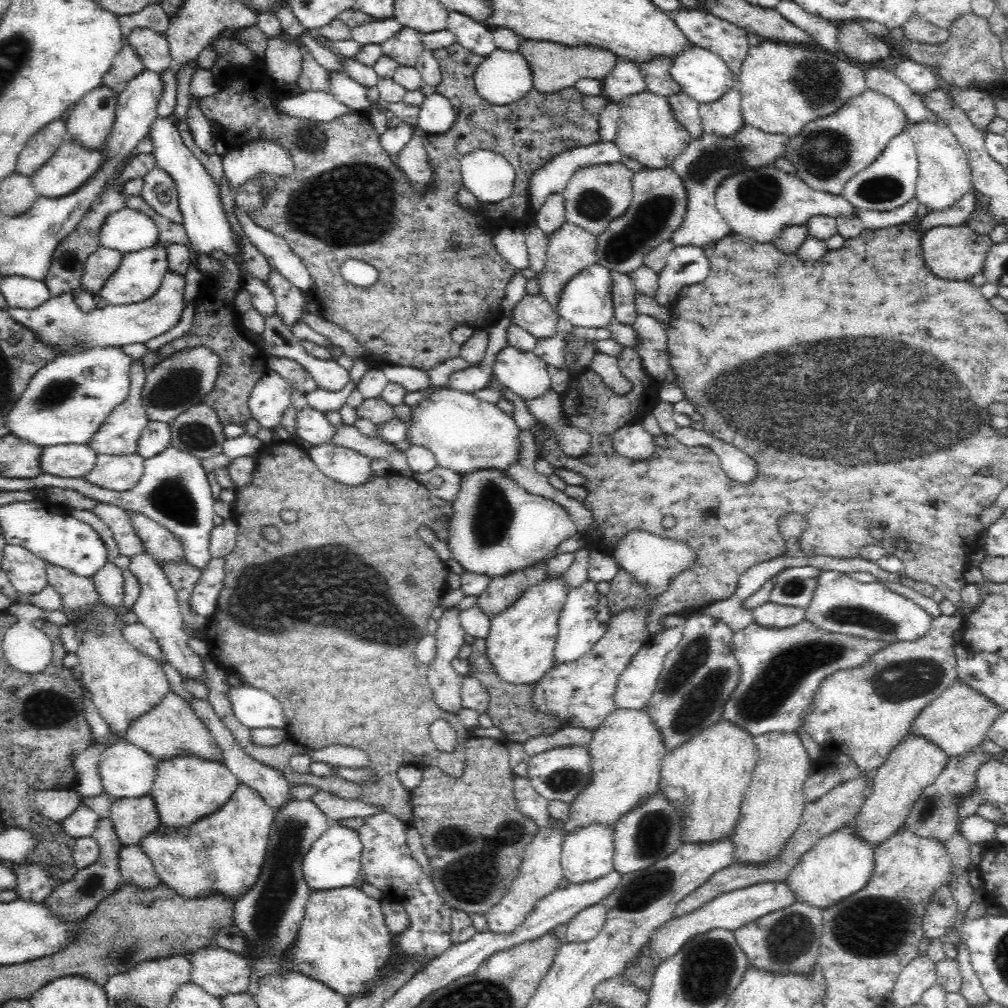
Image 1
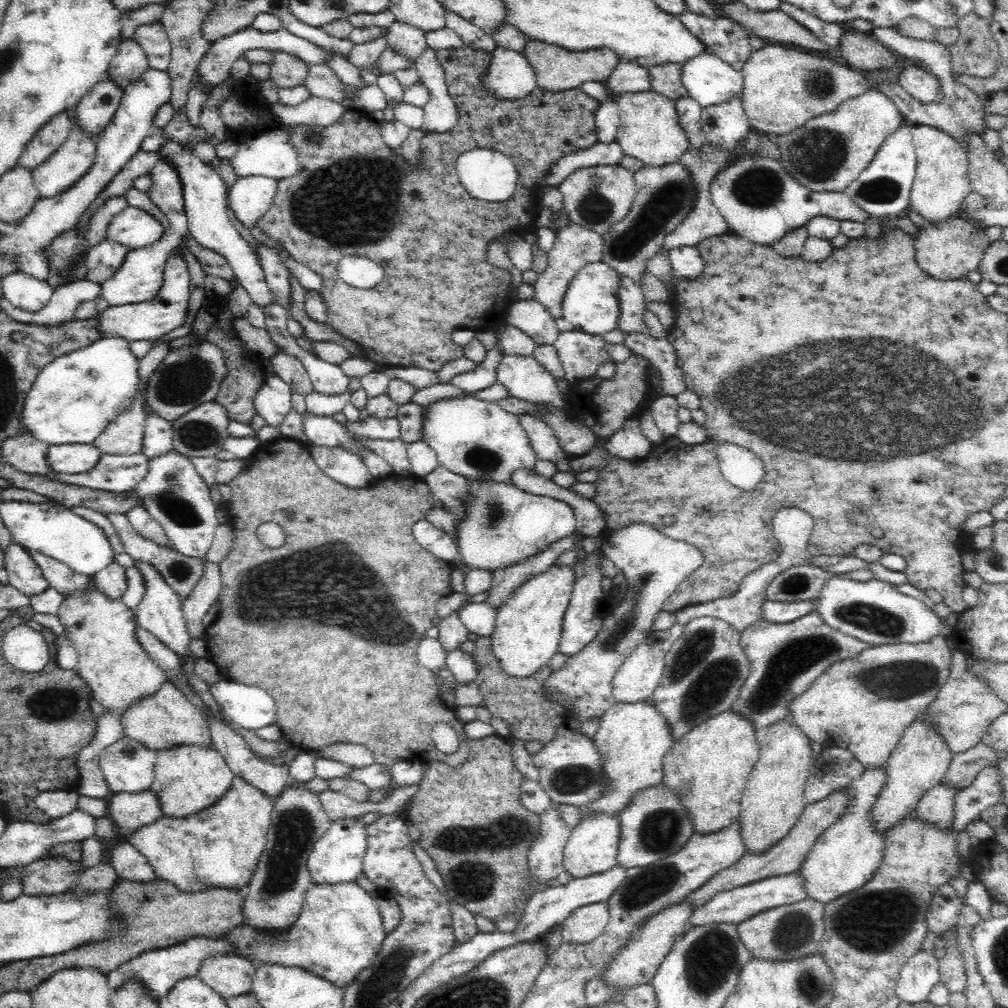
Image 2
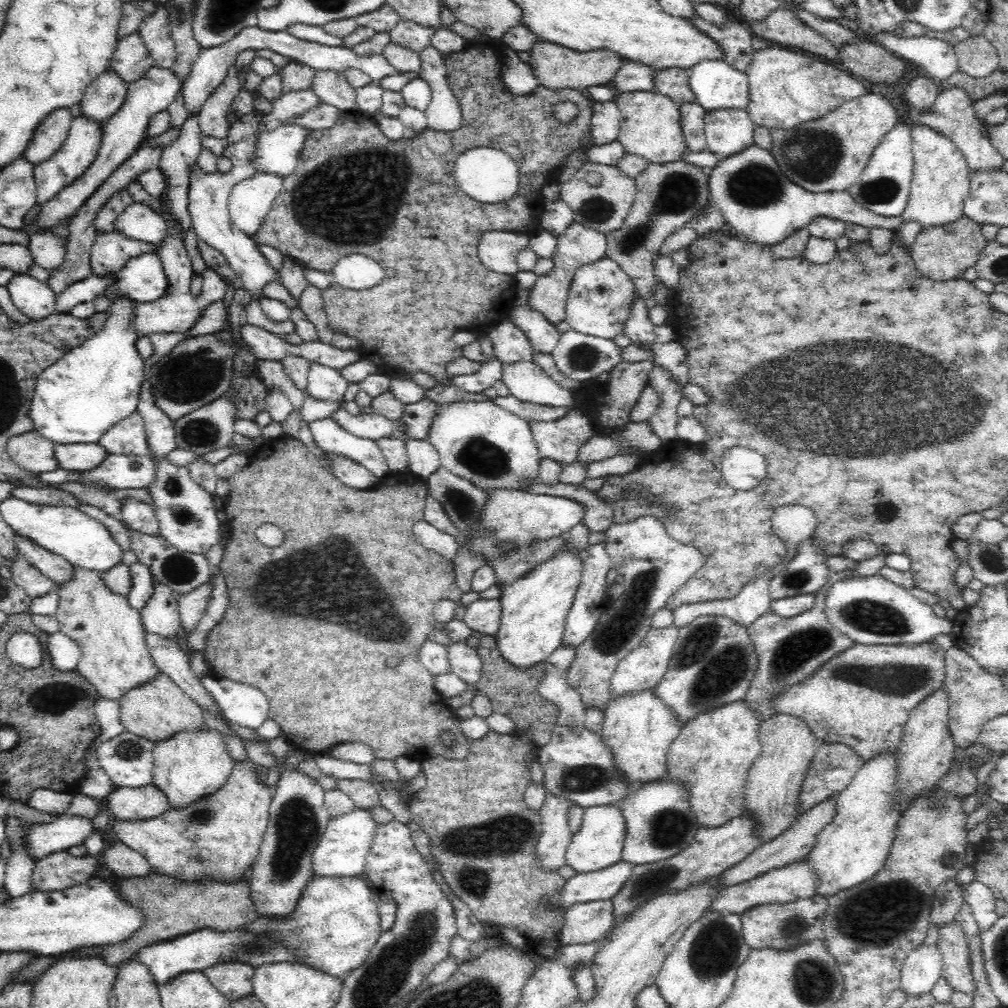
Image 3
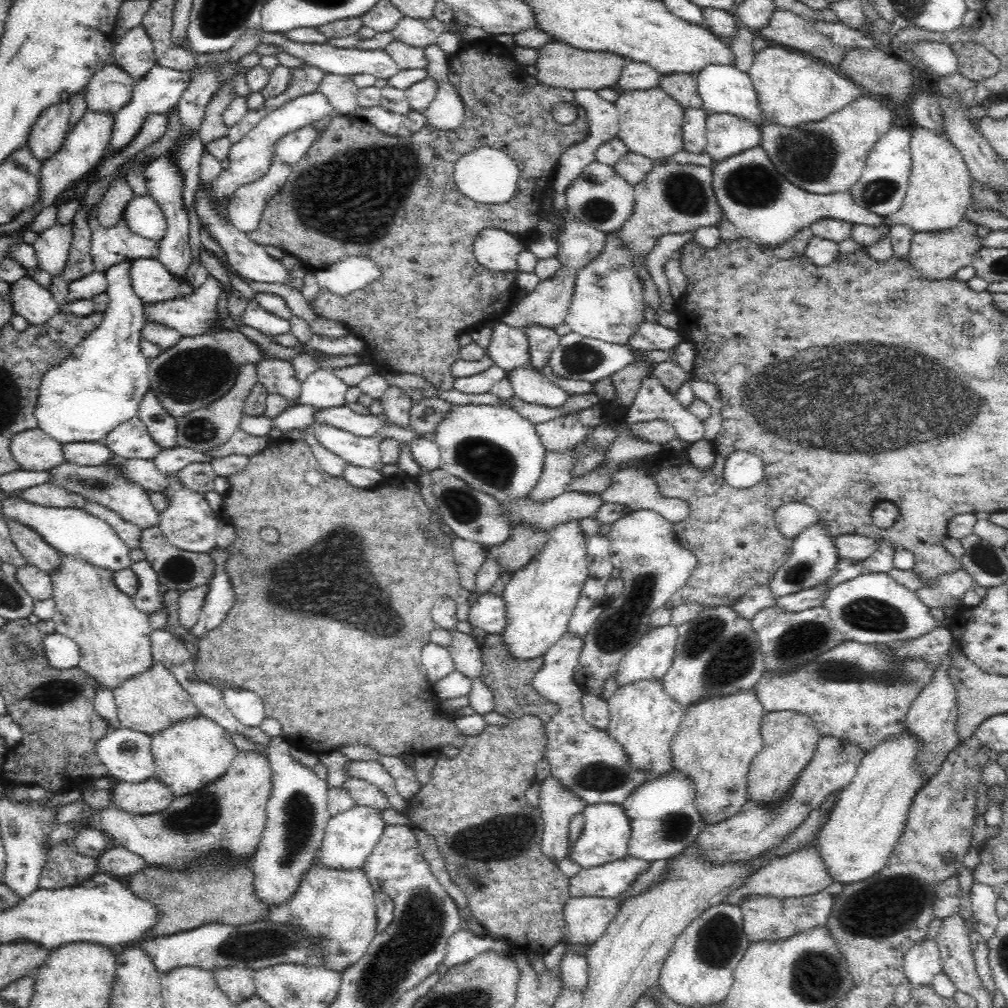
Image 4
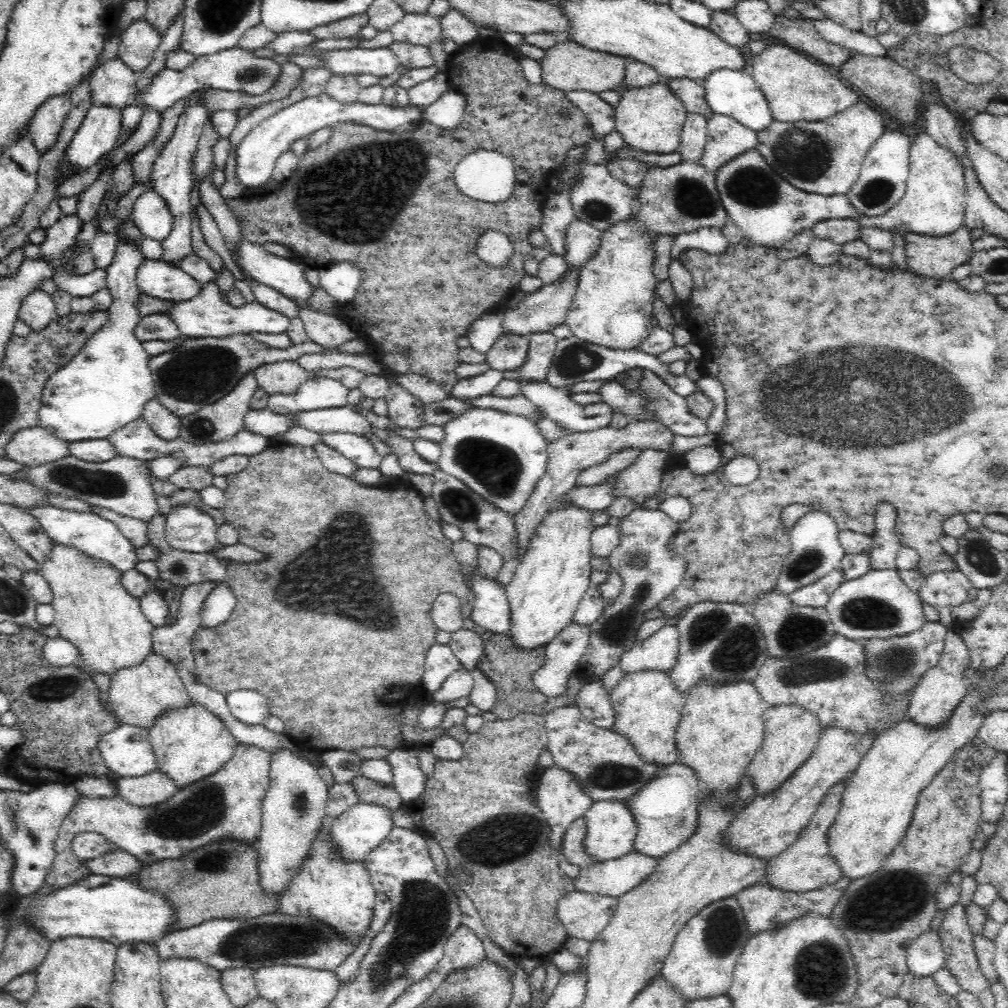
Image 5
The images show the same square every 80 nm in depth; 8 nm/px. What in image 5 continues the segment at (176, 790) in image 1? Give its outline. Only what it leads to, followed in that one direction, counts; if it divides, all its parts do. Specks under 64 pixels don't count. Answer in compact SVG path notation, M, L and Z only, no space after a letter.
M193 700L186 706L164 710L148 732L158 768L172 778L178 789L193 784L199 778L214 775L230 760L239 744L225 722Z

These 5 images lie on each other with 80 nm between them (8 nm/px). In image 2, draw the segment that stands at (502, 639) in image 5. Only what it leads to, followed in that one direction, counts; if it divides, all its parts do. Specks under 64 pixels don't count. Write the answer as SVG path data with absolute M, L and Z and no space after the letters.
M482 636L475 640L475 648L472 651L478 667L477 679L474 683L482 691L483 702L493 716L502 718L502 720L506 720L510 724L510 737L524 743L540 741L542 744L546 744L550 742L559 729L562 718L566 716L560 702L548 700L543 696L543 686L553 673L552 669L547 664L544 664L542 668L538 668L530 676L524 676L524 678L510 676L507 672L504 672L492 647L491 637Z

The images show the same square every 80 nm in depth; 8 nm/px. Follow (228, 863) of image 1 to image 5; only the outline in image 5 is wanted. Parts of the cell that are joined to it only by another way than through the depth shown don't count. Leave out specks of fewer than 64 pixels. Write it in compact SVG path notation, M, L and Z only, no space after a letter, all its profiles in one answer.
M238 744L230 760L218 768L214 775L210 774L199 778L189 786L180 788L169 800L162 804L150 807L134 806L126 803L122 796L109 798L88 799L88 796L79 794L77 802L72 806L70 813L64 817L62 826L58 831L58 838L54 844L55 857L51 871L46 875L45 884L56 889L64 888L69 884L88 876L88 867L82 864L73 851L72 842L78 834L93 832L102 834L108 841L112 841L119 850L128 851L139 861L155 863L164 859L176 859L196 848L221 840L234 839L252 845L259 836L262 822L262 802L269 788L269 772L271 765L271 752L251 744Z

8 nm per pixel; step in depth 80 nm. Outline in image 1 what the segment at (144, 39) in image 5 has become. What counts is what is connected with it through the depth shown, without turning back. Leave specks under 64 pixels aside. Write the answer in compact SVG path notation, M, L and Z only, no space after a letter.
M124 42L124 46L113 58L110 68L103 76L102 84L112 89L116 95L121 95L130 80L140 75L144 70L141 56L137 50L131 44Z

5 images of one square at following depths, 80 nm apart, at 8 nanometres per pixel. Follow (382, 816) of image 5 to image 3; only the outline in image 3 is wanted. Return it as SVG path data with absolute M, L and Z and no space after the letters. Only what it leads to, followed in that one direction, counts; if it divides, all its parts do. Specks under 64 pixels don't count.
M357 808L349 814L331 818L312 855L313 874L336 878L361 875L379 825L372 817L369 809Z

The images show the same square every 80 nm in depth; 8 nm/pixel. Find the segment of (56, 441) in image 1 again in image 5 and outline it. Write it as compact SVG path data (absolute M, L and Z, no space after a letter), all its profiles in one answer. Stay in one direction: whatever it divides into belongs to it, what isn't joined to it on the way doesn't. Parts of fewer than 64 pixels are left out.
M131 214L119 221L115 234L114 258L105 268L107 287L114 295L114 302L108 310L110 322L85 343L72 362L50 376L38 409L39 425L66 443L109 439L116 430L140 418L144 405L157 398L149 368L151 357L133 332L142 318L137 310L137 274L146 260L139 247L144 236Z

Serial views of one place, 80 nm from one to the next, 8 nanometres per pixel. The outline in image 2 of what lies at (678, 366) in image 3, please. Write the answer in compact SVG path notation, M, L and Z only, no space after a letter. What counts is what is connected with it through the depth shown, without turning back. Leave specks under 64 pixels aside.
M626 334L625 345L634 352L652 363L662 377L661 390L665 394L660 396L678 396L680 392L686 390L684 370L678 365L678 355L676 355L673 344L668 338L653 338L642 334Z

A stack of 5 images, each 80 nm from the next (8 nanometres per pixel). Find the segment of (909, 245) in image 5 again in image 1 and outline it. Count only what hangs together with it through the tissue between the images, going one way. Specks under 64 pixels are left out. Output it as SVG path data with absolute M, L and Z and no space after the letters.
M965 223L958 226L936 226L927 230L920 238L920 249L924 265L930 269L936 277L944 280L969 280L974 274L978 274L984 266L986 252L992 248L993 242L986 234L974 232Z

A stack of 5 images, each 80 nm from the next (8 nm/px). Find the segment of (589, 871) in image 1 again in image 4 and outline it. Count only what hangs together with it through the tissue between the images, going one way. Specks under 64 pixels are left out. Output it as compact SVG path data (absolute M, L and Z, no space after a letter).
M599 803L588 805L583 812L585 823L582 836L574 844L570 860L580 864L582 868L600 866L613 860L620 860L628 855L628 846L632 838L632 828L630 828L630 818L626 815L626 810L618 803Z

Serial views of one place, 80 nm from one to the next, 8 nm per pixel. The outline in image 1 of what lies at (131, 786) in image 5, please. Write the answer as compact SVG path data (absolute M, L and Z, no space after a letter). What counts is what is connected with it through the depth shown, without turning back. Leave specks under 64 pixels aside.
M150 794L137 798L114 799L110 818L122 845L138 845L161 823Z

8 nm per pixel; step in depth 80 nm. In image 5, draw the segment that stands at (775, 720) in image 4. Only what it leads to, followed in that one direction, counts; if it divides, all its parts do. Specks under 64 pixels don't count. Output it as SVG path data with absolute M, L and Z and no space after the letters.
M776 704L763 714L765 726L762 746L758 747L752 762L745 768L746 775L754 780L758 795L777 790L802 762L814 752L823 730L814 713L797 704Z

